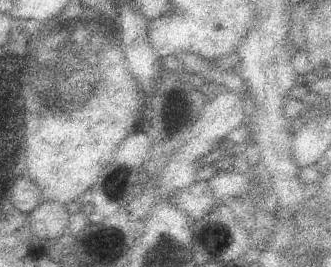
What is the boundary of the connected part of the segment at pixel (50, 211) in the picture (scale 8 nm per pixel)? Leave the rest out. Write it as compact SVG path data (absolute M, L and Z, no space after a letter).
M41 202L28 214L35 236L40 240L60 238L69 233L68 209L59 202Z

